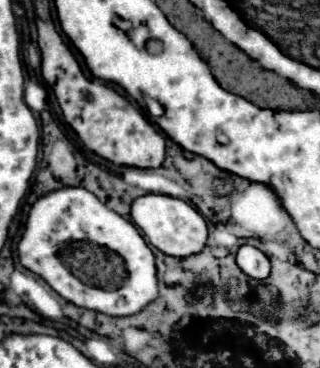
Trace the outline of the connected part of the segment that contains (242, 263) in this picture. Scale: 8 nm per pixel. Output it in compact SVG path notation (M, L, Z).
M241 246L237 252L237 264L248 276L256 280L264 280L271 272L271 263L259 248L255 246Z

